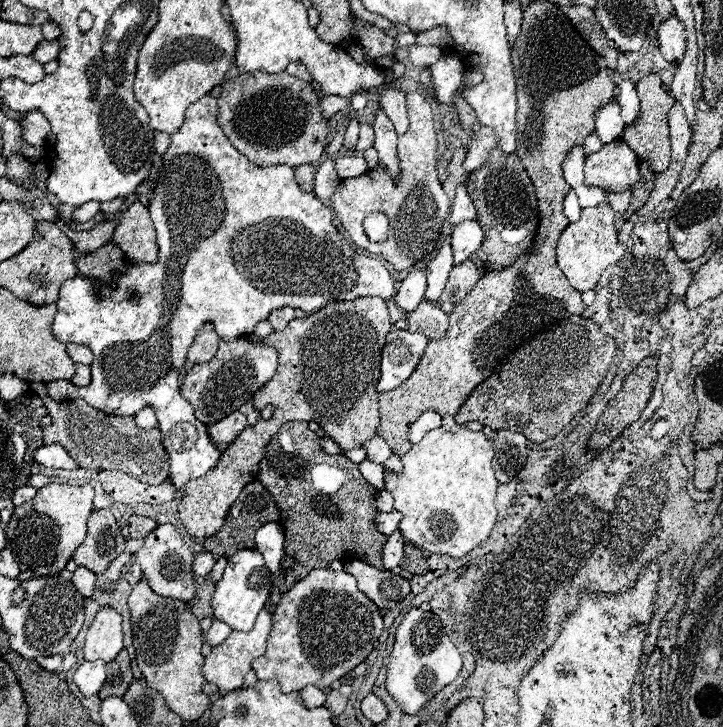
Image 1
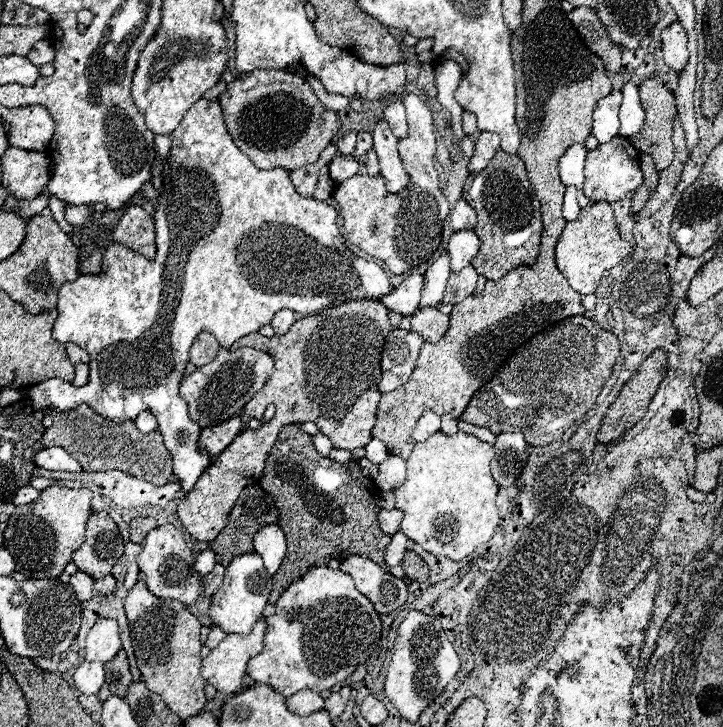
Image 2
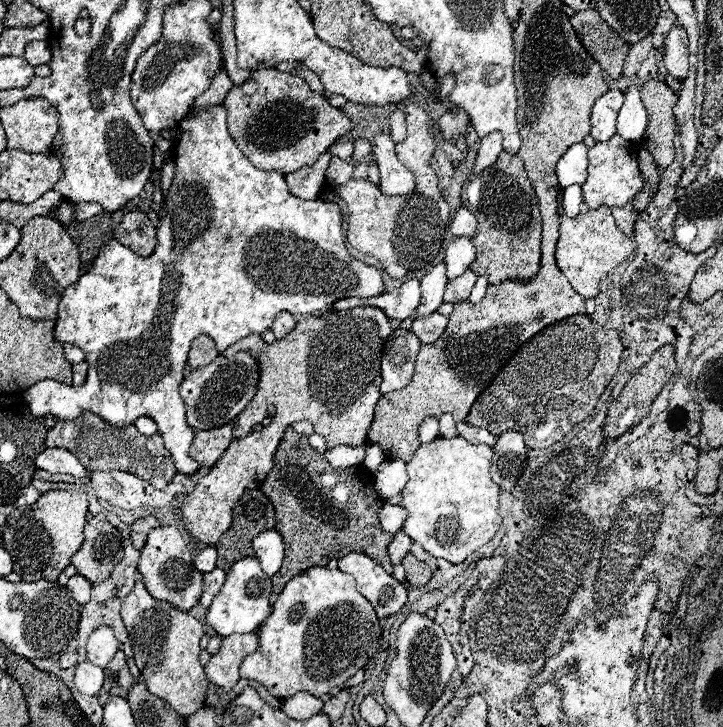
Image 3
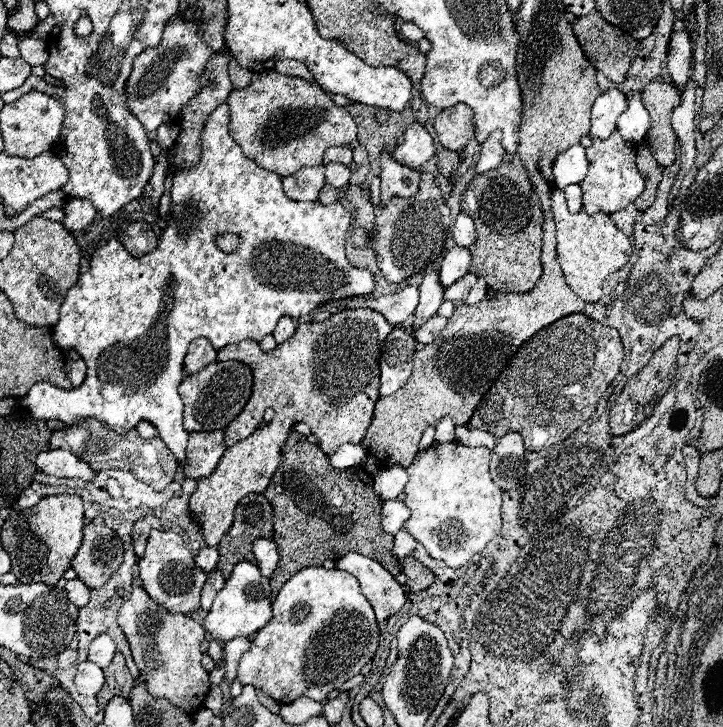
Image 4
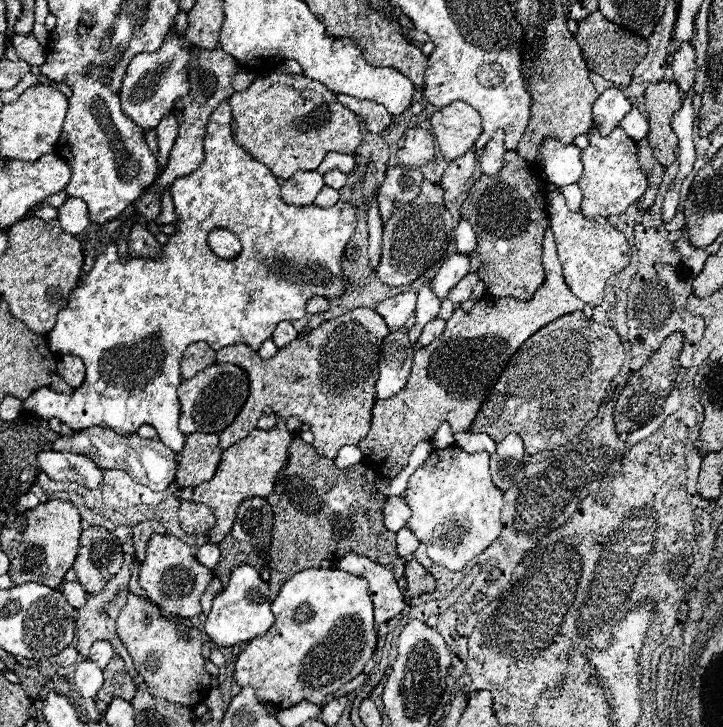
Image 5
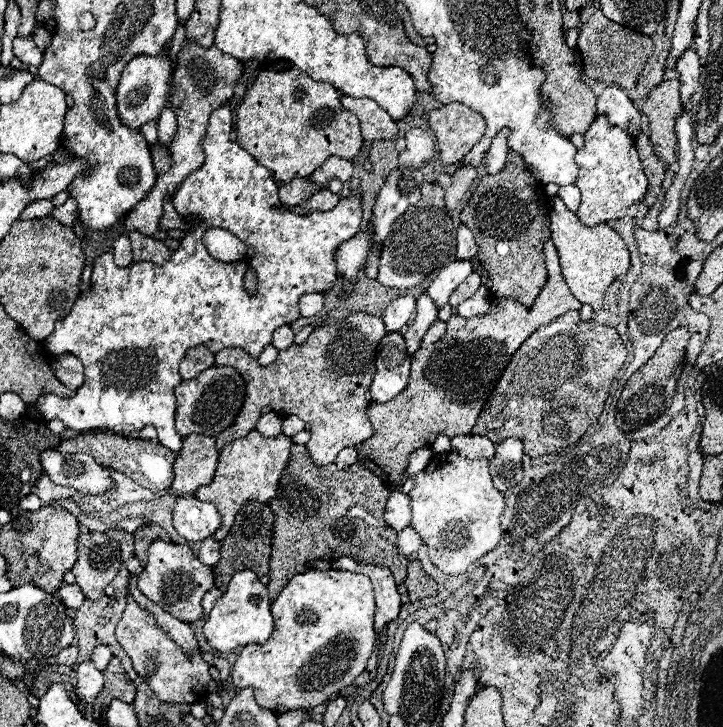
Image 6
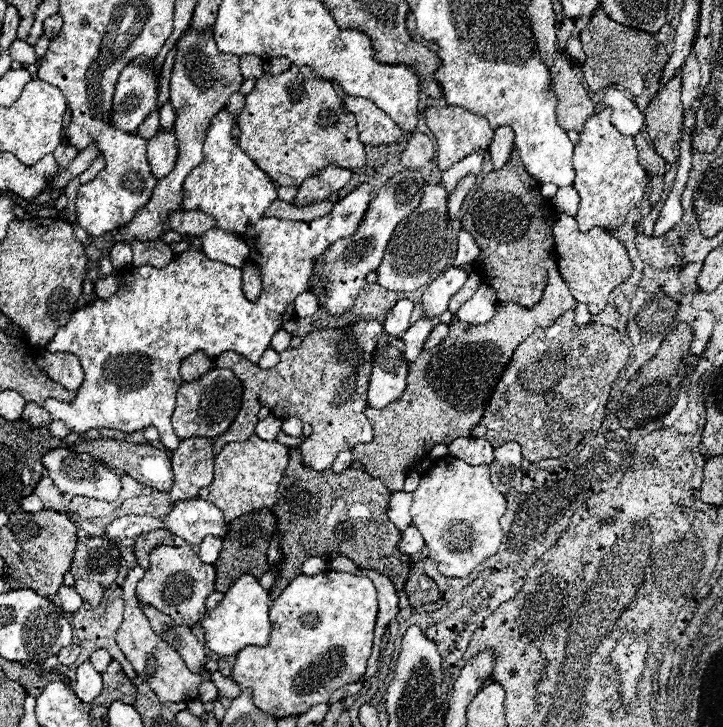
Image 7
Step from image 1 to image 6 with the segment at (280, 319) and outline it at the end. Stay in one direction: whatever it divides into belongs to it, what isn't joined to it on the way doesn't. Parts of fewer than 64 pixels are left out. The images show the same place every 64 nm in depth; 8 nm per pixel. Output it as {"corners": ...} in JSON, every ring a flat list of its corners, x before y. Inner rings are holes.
{"corners":[[280,326,274,334,272,334,272,346,276,350,286,350,292,346,292,340,294,340,294,332,290,326]]}

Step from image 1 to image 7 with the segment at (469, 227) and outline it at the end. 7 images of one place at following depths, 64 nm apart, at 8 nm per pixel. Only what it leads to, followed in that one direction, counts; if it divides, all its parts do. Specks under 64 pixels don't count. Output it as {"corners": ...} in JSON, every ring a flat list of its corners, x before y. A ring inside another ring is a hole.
{"corners":[[452,266,452,268,444,270,426,288,420,302,416,304,416,308,412,312,412,324,420,318,430,318,432,322,436,322,440,318,440,314,444,314,448,310,452,296,462,288,464,282,466,282,466,272,462,268]]}

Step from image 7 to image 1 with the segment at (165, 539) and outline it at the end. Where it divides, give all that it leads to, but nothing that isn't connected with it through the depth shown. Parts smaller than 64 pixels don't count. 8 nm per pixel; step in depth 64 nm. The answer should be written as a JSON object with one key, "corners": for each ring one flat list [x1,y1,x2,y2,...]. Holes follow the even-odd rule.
{"corners":[[132,516,128,520,128,526,130,526,130,538,144,538,148,532,156,528,156,522,146,516]]}

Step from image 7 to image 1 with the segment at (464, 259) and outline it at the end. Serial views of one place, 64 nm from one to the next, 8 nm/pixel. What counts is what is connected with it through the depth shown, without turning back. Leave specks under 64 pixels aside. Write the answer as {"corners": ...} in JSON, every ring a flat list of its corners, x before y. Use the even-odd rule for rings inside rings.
{"corners":[[466,182,458,186,456,190,456,198,454,198,454,206,452,206,452,212,450,212,450,224,456,226,456,224,462,224,464,220,476,220,476,208,468,196,468,190,466,190]]}

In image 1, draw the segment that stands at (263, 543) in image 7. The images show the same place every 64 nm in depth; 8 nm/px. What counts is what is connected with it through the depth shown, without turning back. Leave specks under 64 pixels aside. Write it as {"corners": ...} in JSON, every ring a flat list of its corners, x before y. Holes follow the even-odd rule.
{"corners":[[256,480,256,482,250,482,242,488,242,492,238,494,236,502,232,504,230,512,228,512,228,518,224,522,224,526,220,528,220,532,216,532,214,536,210,536,206,542,204,542,204,548,208,552,212,552,212,556,218,560,218,558,232,558,236,552,244,550,244,548,254,548,254,534,260,526,268,524,268,522,278,522,280,520,280,510,276,508,270,492]]}

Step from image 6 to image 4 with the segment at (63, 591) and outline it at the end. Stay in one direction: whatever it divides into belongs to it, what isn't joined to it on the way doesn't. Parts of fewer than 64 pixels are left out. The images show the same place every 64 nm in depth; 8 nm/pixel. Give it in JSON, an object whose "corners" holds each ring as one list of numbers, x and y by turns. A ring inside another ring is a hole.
{"corners":[[68,580,64,590,68,592,68,600,72,604,76,604,76,608,84,608,88,604,88,598,90,598,90,590,86,588,86,584,82,580]]}

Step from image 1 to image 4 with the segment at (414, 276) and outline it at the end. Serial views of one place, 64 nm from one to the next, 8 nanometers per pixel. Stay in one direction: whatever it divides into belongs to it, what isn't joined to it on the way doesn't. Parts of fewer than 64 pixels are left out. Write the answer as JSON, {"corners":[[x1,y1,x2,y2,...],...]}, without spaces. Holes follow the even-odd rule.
{"corners":[[406,286,406,288,398,290,396,294,380,296,376,300,352,300,352,302,348,302,348,308,372,308,372,310,380,312,388,320,388,324,392,324,396,328,408,316,414,314,414,310,418,306,418,294,420,292,416,286]]}

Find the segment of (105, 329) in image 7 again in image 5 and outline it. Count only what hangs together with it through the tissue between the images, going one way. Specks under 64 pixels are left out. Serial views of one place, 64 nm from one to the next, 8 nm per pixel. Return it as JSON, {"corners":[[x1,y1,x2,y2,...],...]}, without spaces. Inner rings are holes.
{"corners":[[220,102,220,106,210,114,210,120,208,120,208,126,206,126,206,136,204,136,204,162,200,164,200,168,196,172,190,172,188,176,182,176,178,178,172,188,172,200,174,200,174,210,176,210,176,216,178,216,178,222,176,222,176,234,168,238,168,244,162,246,162,258,160,260,144,260,144,258,128,258,126,262,120,260,118,252,116,252,116,244,110,244,106,246,106,250,94,260,94,268,82,278,82,284,78,284,78,288,72,290,72,296,68,298,68,306,60,312,58,320,56,320,56,326,54,330,48,332,48,348,52,348,52,352,56,354,74,354,74,356,80,356,84,360,84,366,86,366,86,380,82,382,80,388,74,390,72,396,66,396,66,394,60,394,50,390,49,388,42,387,40,390,36,390,26,402,24,402,24,408,28,412,32,412,36,418,40,420,60,420,64,424,68,424,72,430,84,430,84,428,90,428,90,426,102,426,102,428,108,428,112,432,118,432,118,434,132,434,138,430,138,426,142,424,150,424,156,428,158,432,158,440,162,444,166,444,168,448,172,448,176,454,182,452,184,448,184,442,186,442,186,436,178,430,178,418,180,418,180,400,178,400,178,394,176,394,176,388,178,384,182,382,182,376,180,376,180,362,182,362,182,354,184,350,194,344,194,342,206,342,208,346,212,346,214,350,220,350,224,346,236,346,236,344,248,344,250,348,254,348,256,352,260,350,262,342,272,338,272,332,274,328,288,320,300,320,306,316,306,300,312,298,312,296,324,296,324,298,334,298,334,296,340,296,342,290,346,288,346,282,344,282,344,274,342,274,342,258,344,258,344,248,346,244,350,242,350,236,354,234,356,230,356,208,348,202,336,202,334,206,330,208,318,208,318,206,290,206,290,204,284,204,282,198,280,198,280,184,278,184,278,178,274,174,270,174,270,170,256,162,252,156,248,156,248,152,244,152,232,138,232,108,228,102],[216,228,224,228,224,230,230,230,234,232,240,242,242,242,242,252,234,258,234,260,222,260,218,258,210,246,208,246,208,234]]}

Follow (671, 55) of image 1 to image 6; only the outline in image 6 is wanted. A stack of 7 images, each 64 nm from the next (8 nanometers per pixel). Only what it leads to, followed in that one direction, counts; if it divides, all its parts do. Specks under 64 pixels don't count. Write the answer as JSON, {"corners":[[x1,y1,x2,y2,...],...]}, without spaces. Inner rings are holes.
{"corners":[[690,48,688,52,684,52,684,56,678,60,676,64,676,72,680,74,680,96,682,96,682,104,686,106,692,98,692,94,698,88,698,80,700,80,700,62,696,52]]}

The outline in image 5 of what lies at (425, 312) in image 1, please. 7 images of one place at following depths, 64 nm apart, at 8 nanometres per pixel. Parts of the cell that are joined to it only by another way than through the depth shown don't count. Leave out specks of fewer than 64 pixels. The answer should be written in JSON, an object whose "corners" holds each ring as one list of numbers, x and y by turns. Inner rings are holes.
{"corners":[[440,318,428,322,428,324,424,326,420,338,418,338,418,344,420,344,420,346,428,346,430,342,434,342,434,340,444,332,444,328,446,328,446,322,440,320]]}

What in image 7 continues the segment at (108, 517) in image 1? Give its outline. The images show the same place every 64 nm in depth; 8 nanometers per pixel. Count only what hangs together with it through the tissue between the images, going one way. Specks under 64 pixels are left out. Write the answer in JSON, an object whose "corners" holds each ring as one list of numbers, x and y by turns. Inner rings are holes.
{"corners":[[80,538,72,560,74,588,86,604,100,604,120,568,120,552,106,538]]}

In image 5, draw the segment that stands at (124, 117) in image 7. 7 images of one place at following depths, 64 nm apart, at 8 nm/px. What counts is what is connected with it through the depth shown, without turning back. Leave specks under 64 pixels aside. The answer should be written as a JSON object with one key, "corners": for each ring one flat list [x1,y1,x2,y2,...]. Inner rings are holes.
{"corners":[[170,32,156,52,144,52,130,60,126,68,126,76,122,80,120,88,120,104,122,110,128,114,134,124,140,128,156,128,164,114,170,114,174,108,174,102,188,94,188,80,186,80,186,64,192,56,192,50,196,46,186,40,186,36,176,36,176,32]]}

